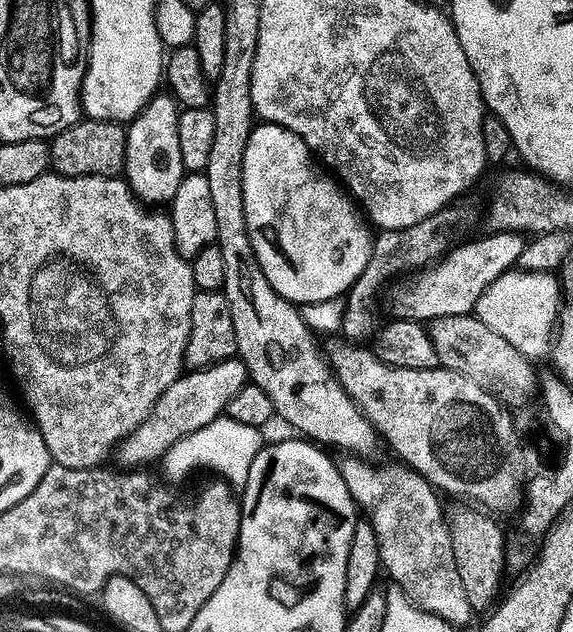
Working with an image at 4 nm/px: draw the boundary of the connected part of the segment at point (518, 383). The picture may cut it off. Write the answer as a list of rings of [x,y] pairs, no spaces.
[[[459,315],[436,319],[431,322],[429,331],[443,370],[462,373],[510,407],[528,402],[535,393],[537,396],[540,377],[536,375],[535,364],[477,316]]]

